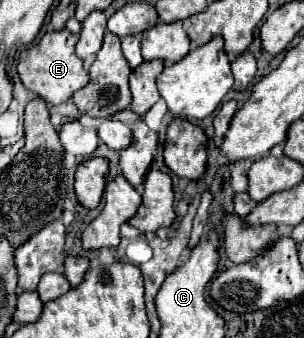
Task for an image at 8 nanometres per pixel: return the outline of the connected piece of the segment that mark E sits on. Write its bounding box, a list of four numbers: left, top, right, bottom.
[16,29,90,105]

